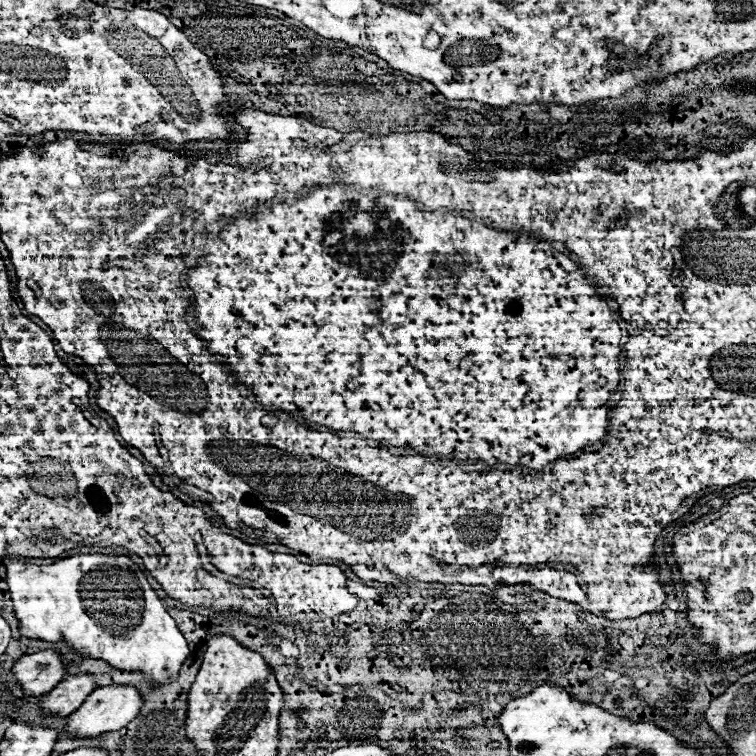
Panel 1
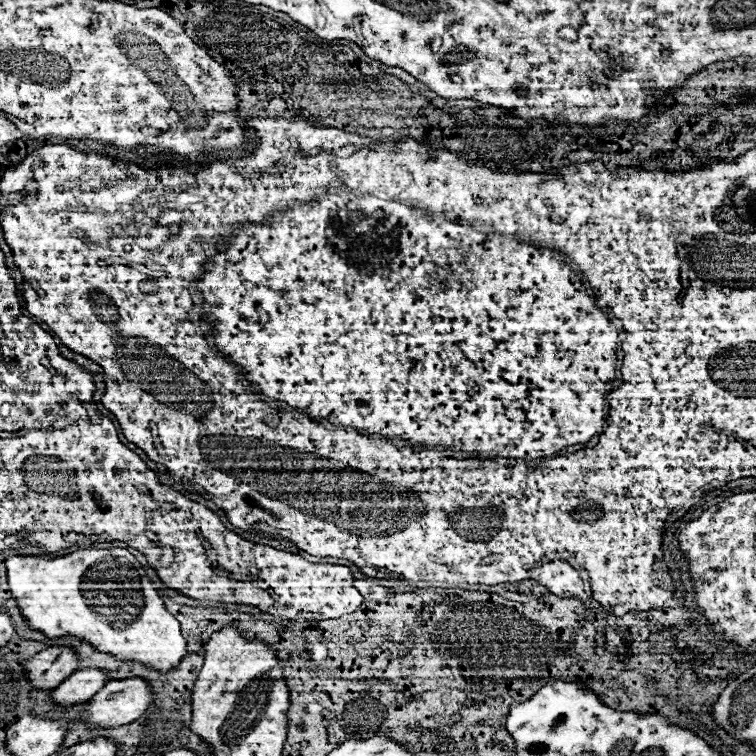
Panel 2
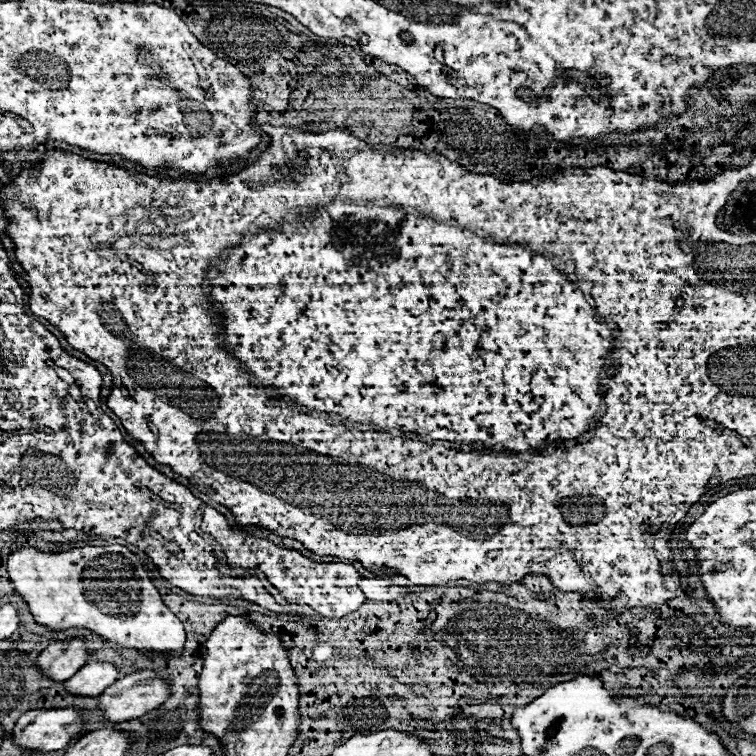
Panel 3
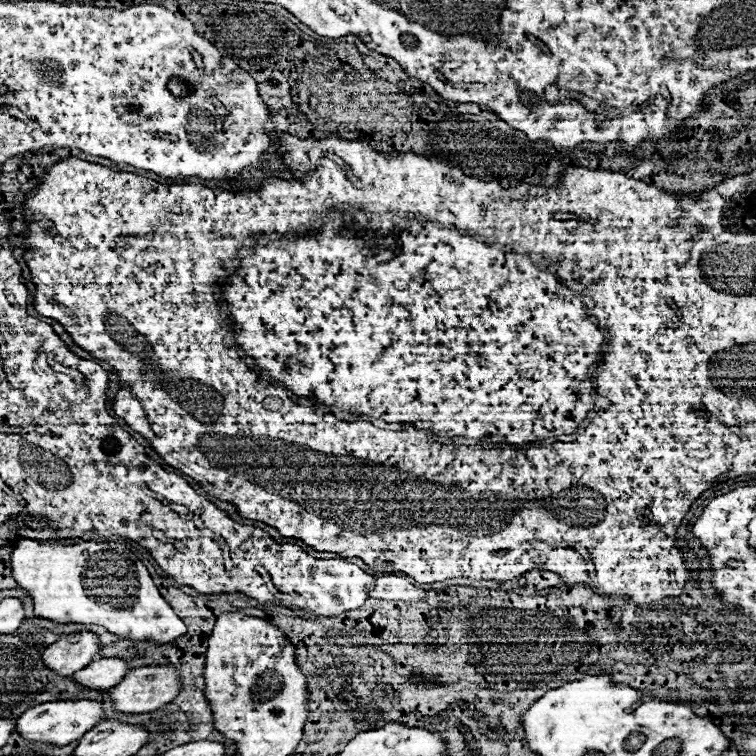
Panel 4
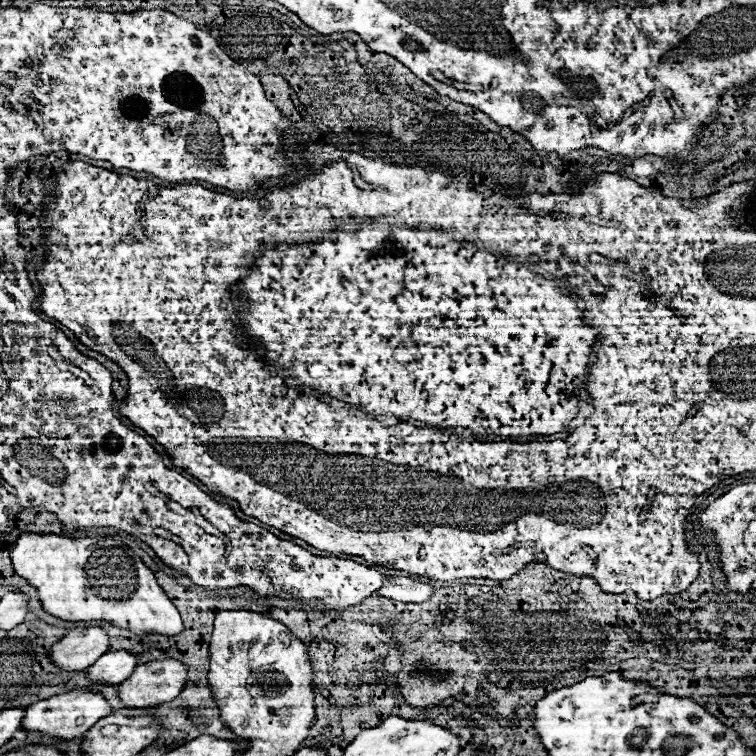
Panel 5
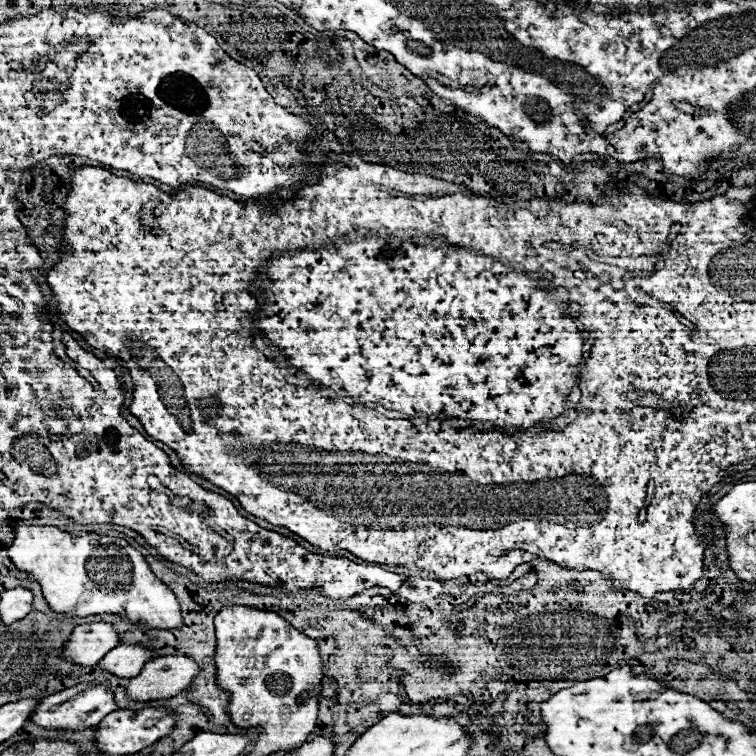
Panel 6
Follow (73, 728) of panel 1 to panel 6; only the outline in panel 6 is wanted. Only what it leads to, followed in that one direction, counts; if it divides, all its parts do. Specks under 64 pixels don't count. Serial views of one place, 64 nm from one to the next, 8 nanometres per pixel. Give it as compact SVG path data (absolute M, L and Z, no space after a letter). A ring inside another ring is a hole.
M162 656L144 666L144 670L130 678L128 696L136 702L172 698L180 694L196 676L200 666L190 656Z

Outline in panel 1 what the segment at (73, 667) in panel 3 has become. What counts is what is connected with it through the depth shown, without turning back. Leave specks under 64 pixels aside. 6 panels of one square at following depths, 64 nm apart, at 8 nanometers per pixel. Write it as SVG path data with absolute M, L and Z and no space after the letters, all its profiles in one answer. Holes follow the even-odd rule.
M56 650L26 654L14 666L16 680L30 696L42 696L50 692L58 682L62 682L66 672L68 666Z

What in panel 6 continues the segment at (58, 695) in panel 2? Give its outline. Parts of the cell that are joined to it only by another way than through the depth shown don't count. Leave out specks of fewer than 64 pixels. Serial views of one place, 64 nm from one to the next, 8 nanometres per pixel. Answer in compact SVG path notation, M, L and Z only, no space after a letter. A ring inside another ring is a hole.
M116 646L112 648L100 662L98 666L114 676L120 678L132 678L140 674L144 664L154 658L154 652L146 646Z

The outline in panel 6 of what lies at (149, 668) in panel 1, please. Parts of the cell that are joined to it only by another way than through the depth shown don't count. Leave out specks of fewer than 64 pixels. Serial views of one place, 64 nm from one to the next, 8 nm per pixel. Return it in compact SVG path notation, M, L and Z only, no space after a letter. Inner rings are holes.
M18 520L14 542L8 546L8 558L18 570L32 574L36 582L40 582L42 594L54 612L68 616L110 612L150 628L182 626L176 596L160 578L156 578L144 556L124 538L98 534L72 536L56 526L32 526Z

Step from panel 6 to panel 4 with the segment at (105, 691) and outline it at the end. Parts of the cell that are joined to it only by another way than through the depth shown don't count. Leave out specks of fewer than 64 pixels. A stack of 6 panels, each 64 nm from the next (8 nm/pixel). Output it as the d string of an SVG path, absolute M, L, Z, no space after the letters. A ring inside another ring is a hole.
M52 700L48 704L38 704L28 708L28 712L24 712L18 718L16 732L20 732L26 740L40 740L56 746L66 746L72 740L80 740L84 732L96 726L102 718L104 718L104 708L102 702L98 700Z

